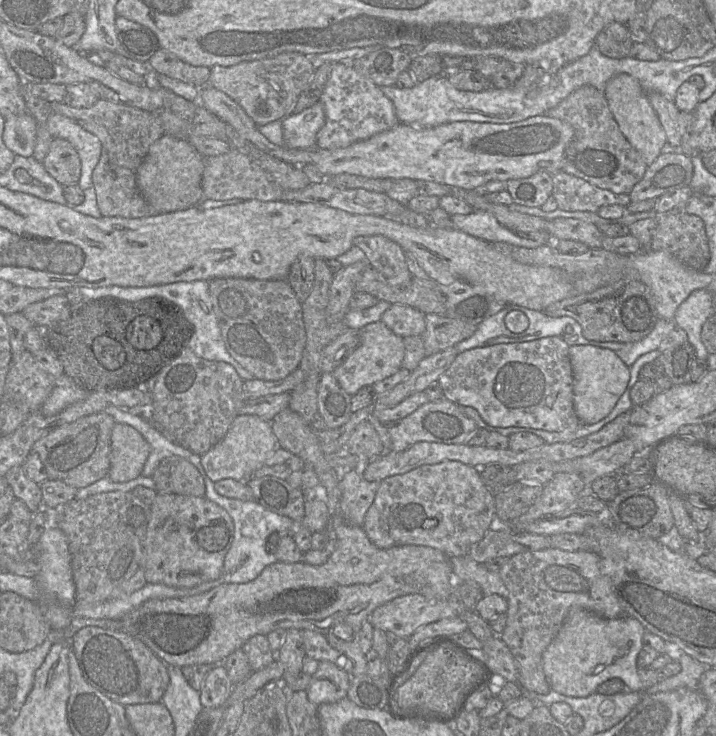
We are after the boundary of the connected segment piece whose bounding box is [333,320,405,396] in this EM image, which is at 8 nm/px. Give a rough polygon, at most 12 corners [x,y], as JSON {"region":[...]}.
{"region":[[381,320],[333,372],[350,396],[398,372],[403,338]]}

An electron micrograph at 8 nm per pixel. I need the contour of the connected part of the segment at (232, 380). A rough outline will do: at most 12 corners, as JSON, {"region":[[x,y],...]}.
{"region":[[188,346],[145,386],[148,419],[202,456],[243,405],[233,366]]}

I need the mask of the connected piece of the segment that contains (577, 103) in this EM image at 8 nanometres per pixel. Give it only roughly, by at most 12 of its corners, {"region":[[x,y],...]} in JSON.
{"region":[[603,91],[571,92],[545,115],[574,136],[562,171],[629,194],[648,165]]}

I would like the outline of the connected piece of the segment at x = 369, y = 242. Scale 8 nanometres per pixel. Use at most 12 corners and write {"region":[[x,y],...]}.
{"region":[[358,236],[368,264],[394,286],[413,275],[404,250],[382,236]]}

